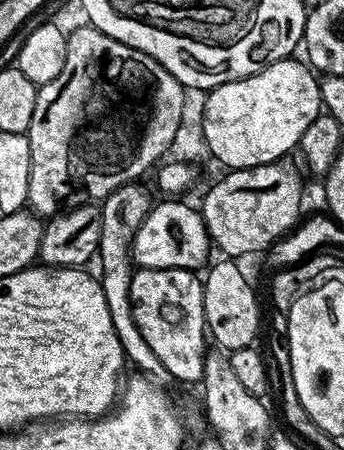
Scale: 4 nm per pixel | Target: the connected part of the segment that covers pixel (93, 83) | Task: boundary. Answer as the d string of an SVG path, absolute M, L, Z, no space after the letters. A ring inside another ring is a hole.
M91 24L83 25L67 35L66 64L62 72L36 91L34 117L27 133L30 140L28 206L40 216L61 213L63 202L71 194L73 203L84 204L89 200L103 200L126 183L143 179L143 174L148 169L149 173L171 151L178 120L182 120L186 89L182 83L174 80L158 60L146 56L146 52L138 52L138 48L106 36Z

